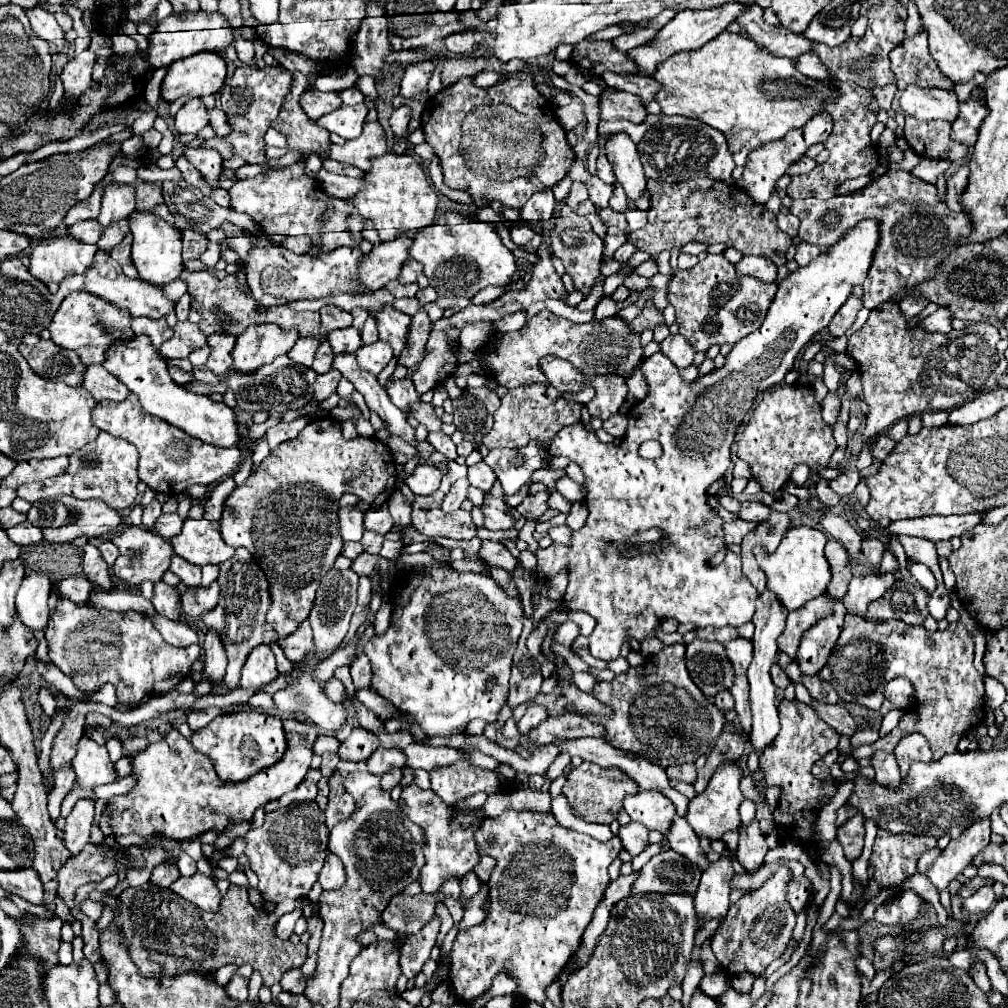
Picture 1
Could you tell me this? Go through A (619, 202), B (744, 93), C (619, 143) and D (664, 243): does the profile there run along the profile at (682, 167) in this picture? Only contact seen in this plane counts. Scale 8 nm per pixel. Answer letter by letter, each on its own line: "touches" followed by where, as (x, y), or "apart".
A: apart
B: touches (707, 124)
C: touches (641, 163)
D: touches (688, 179)

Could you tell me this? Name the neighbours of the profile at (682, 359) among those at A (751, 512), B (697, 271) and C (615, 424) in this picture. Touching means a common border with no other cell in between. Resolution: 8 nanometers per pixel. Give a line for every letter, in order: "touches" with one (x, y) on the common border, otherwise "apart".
A: apart
B: touches (687, 341)
C: apart

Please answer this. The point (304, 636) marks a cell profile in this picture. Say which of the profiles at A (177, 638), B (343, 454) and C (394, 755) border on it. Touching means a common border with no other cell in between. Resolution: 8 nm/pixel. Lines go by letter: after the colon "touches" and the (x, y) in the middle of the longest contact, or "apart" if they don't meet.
A: apart
B: touches (294, 630)
C: apart

